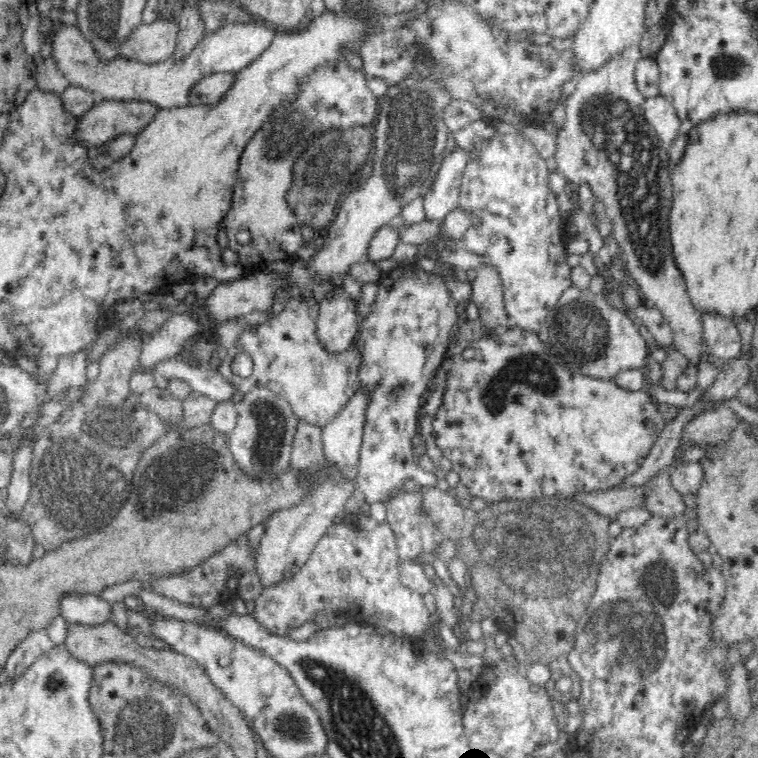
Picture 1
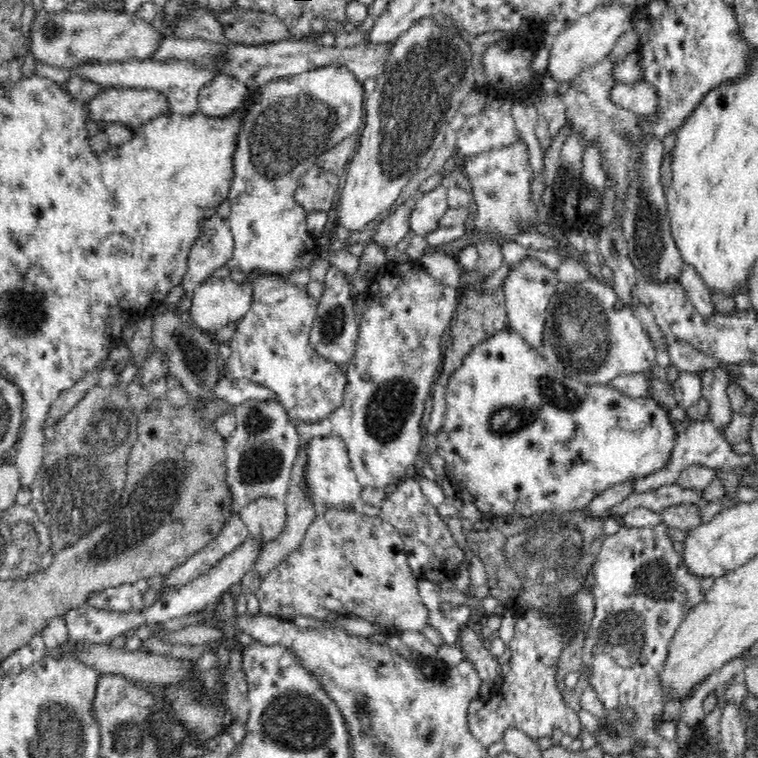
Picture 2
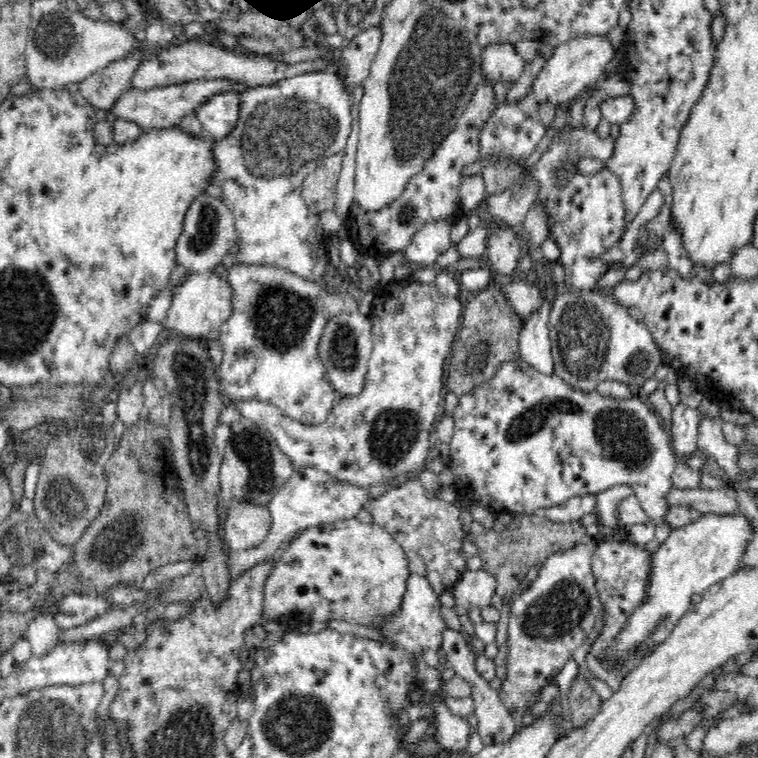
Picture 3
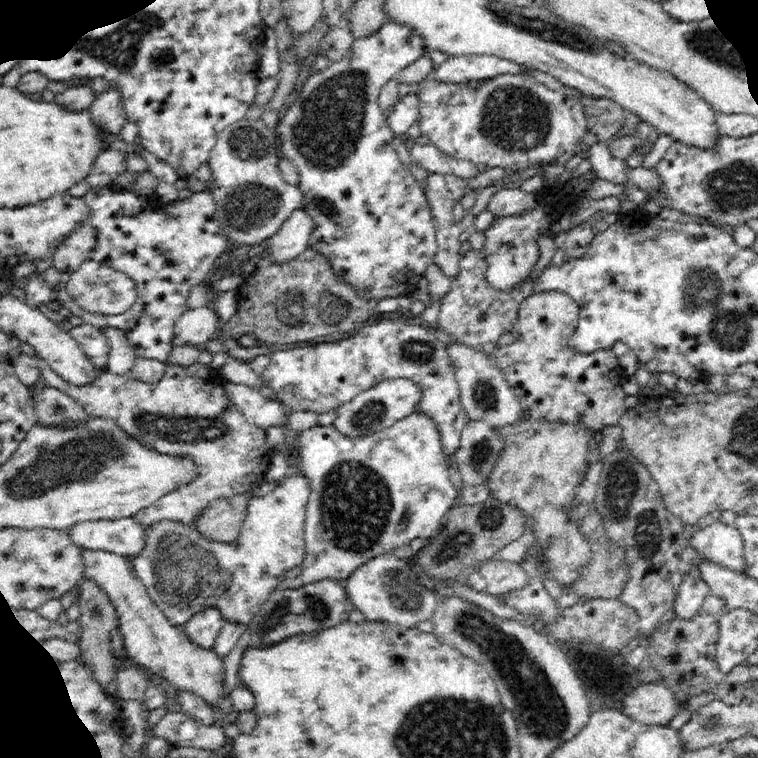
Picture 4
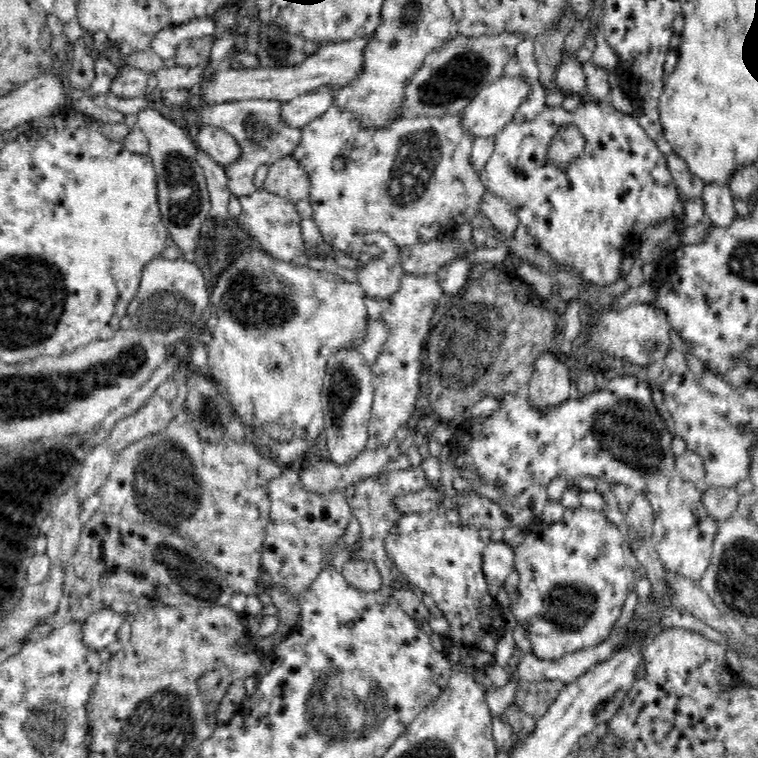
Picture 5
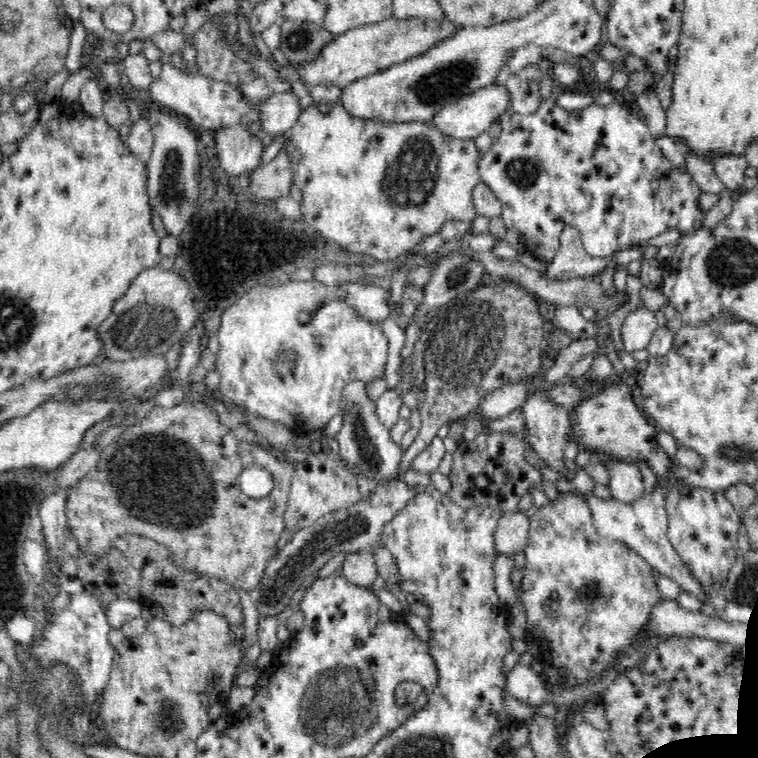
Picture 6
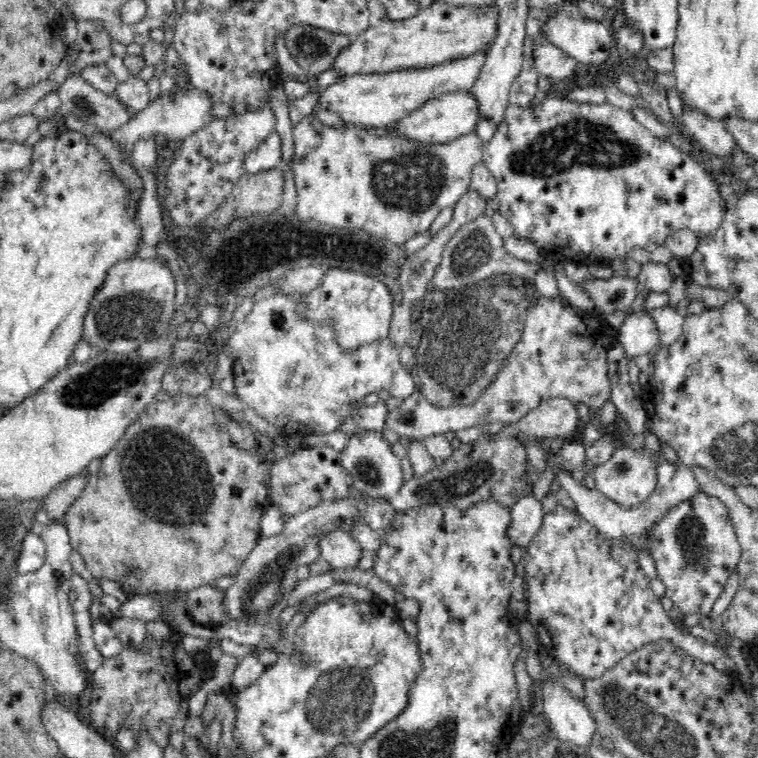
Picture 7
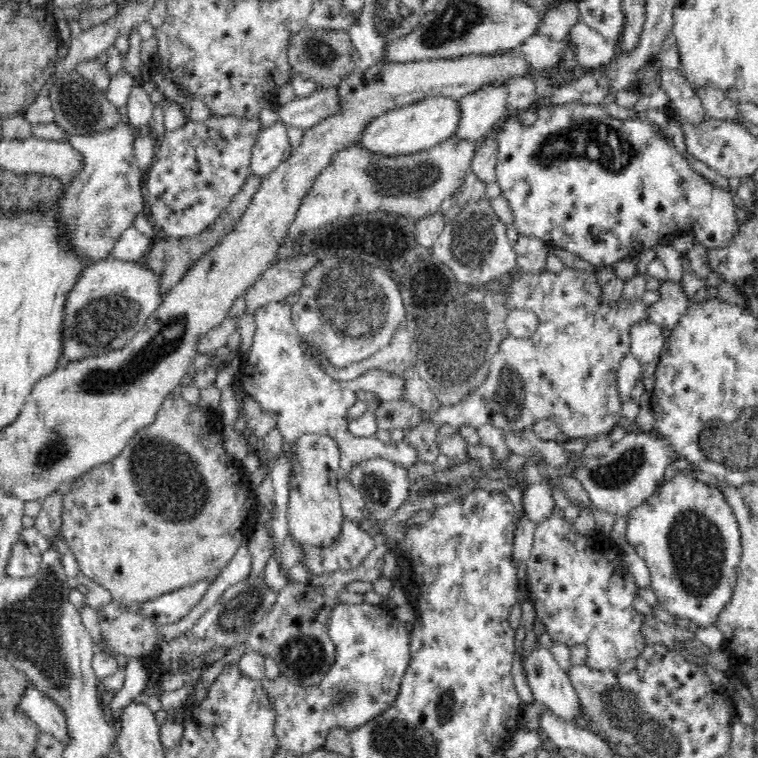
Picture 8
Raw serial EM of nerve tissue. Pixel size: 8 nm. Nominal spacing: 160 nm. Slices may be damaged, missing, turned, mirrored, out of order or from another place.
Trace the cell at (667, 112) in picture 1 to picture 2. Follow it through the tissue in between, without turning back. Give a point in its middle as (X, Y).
(640, 99)

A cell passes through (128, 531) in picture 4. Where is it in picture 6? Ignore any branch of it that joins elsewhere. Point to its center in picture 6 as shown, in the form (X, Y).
(279, 113)

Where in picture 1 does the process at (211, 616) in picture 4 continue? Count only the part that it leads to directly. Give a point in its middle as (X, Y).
(210, 90)

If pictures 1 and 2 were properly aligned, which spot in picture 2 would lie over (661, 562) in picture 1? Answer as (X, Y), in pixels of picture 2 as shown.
(660, 562)

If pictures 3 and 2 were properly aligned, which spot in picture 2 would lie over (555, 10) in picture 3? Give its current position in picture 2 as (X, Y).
(549, 2)

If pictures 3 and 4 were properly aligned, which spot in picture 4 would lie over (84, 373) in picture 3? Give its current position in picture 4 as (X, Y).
(481, 657)

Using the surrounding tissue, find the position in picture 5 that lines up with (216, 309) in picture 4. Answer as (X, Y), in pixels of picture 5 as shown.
(513, 256)

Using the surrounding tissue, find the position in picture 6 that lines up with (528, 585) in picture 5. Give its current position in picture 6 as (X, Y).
(532, 576)

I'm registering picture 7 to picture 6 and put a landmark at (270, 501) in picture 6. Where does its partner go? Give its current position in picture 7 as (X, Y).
(259, 495)

